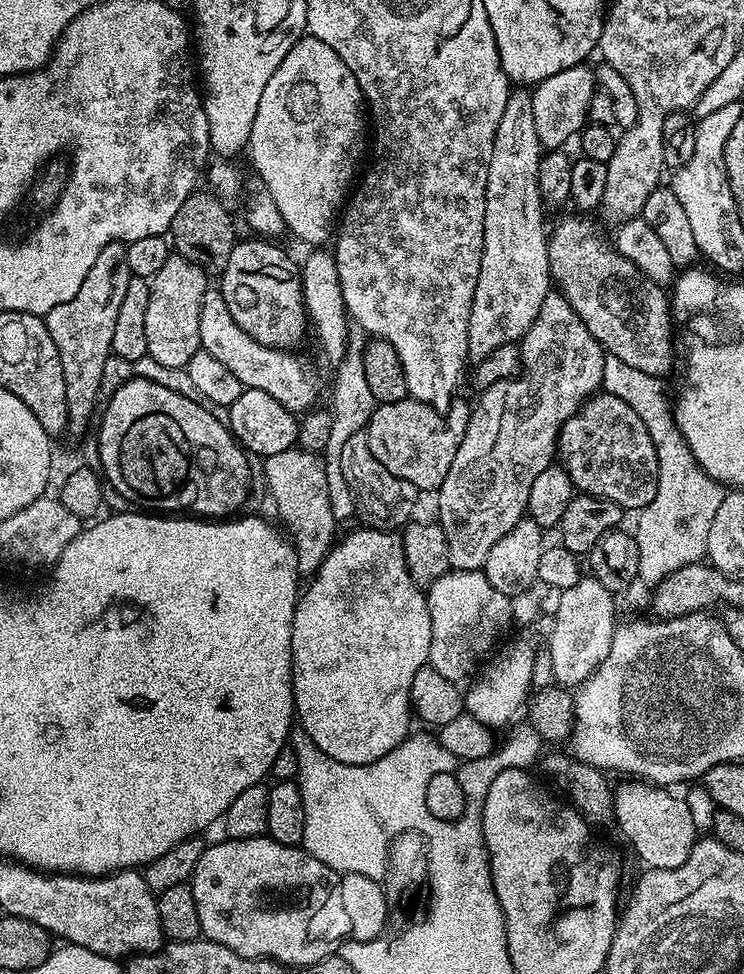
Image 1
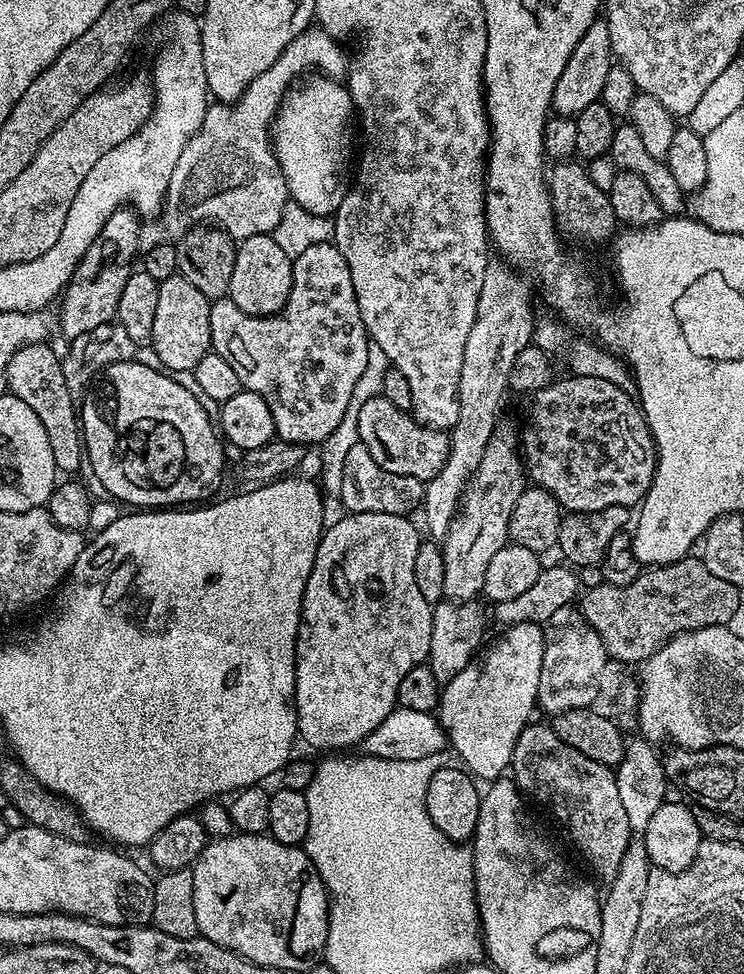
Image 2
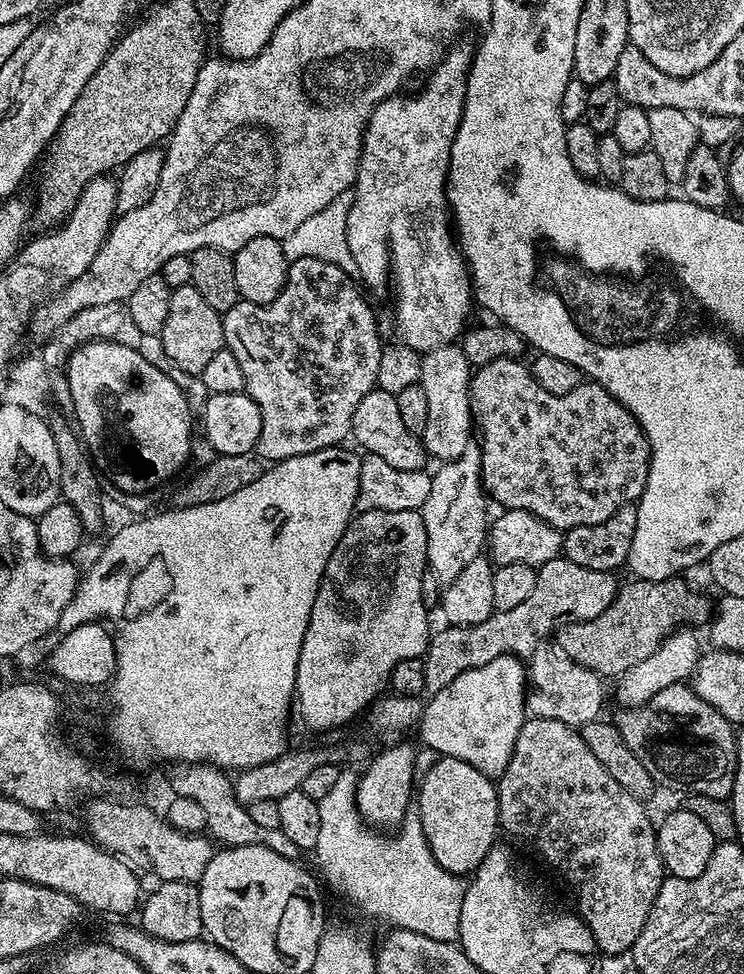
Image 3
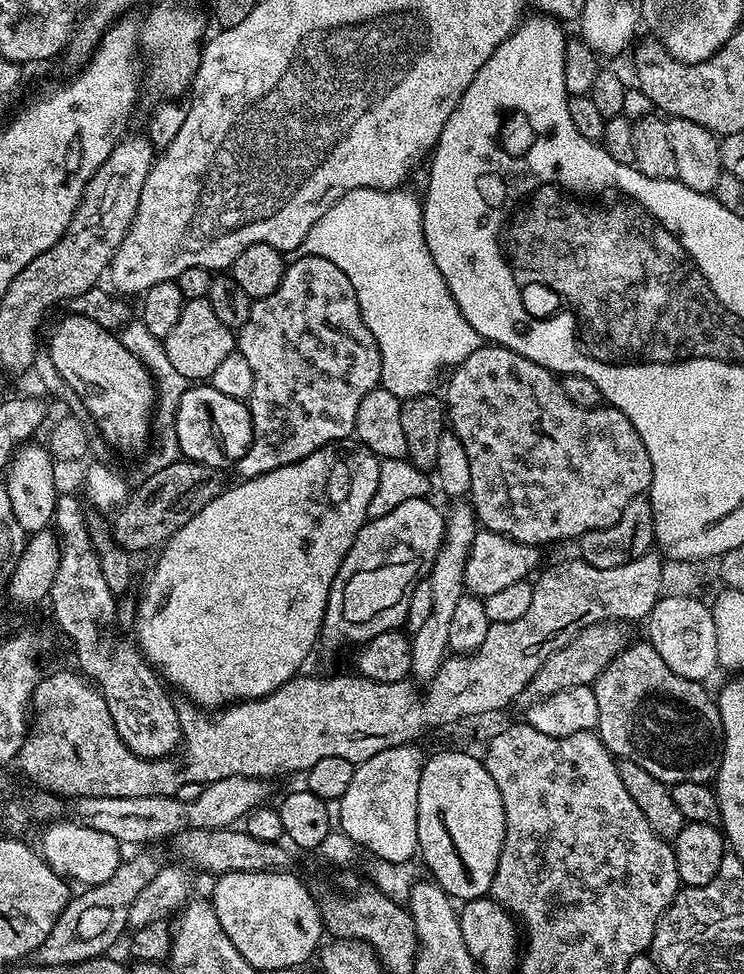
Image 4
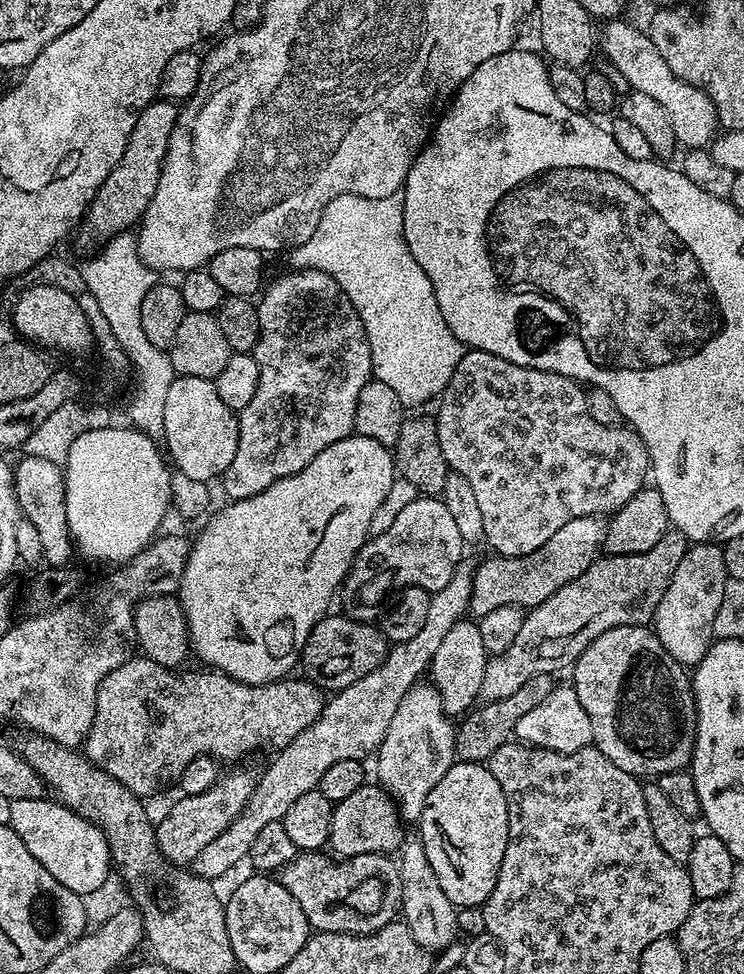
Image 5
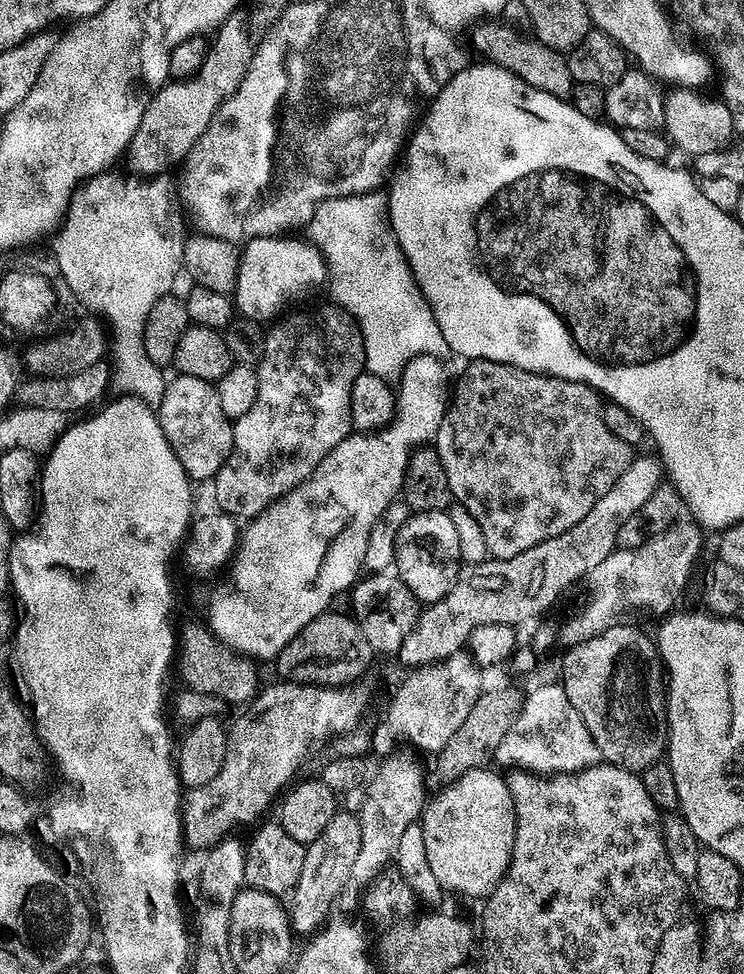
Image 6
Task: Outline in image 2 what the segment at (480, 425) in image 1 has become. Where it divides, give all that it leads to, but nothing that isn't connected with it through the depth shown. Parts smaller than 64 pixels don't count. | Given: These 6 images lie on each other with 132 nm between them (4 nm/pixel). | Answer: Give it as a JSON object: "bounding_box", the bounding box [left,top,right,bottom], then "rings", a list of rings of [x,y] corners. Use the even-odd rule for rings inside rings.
{"bounding_box":[442,422,526,602],"rings":[[[504,422],[497,423],[482,460],[464,487],[464,499],[460,502],[459,513],[452,519],[448,532],[442,537],[446,579],[444,595],[452,602],[472,602],[484,591],[486,569],[490,558],[498,554],[509,543],[508,527],[514,502],[524,493],[526,469],[517,429]]]}

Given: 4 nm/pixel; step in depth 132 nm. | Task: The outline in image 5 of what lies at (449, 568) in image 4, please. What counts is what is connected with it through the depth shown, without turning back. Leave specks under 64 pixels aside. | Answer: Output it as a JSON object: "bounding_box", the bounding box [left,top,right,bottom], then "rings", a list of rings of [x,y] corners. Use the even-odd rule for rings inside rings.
{"bounding_box":[375,682,457,821],"rings":[[[418,682],[408,691],[406,698],[402,698],[402,703],[390,722],[390,730],[386,730],[386,738],[375,753],[375,779],[396,801],[396,807],[405,821],[419,821],[430,790],[434,790],[434,786],[442,782],[446,770],[457,763],[457,725],[448,720],[451,720],[449,713],[444,710],[444,699],[436,685]]]}

